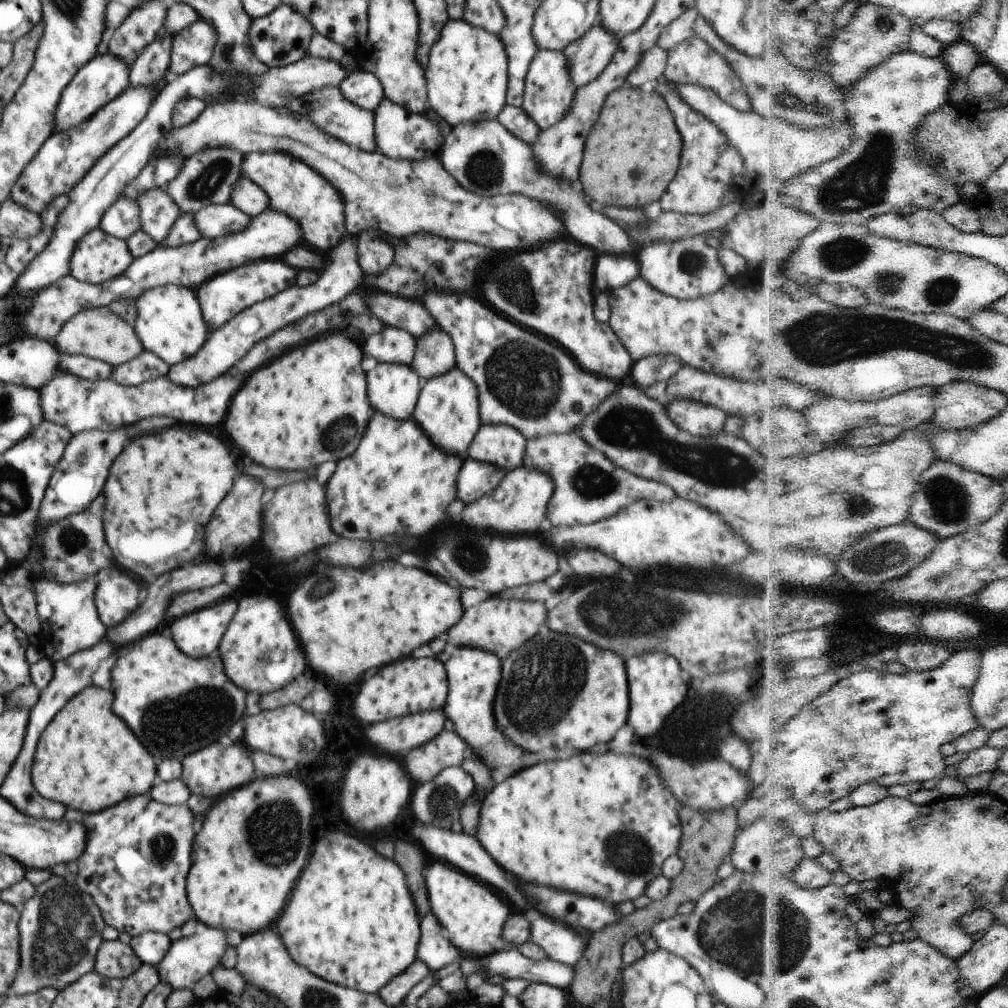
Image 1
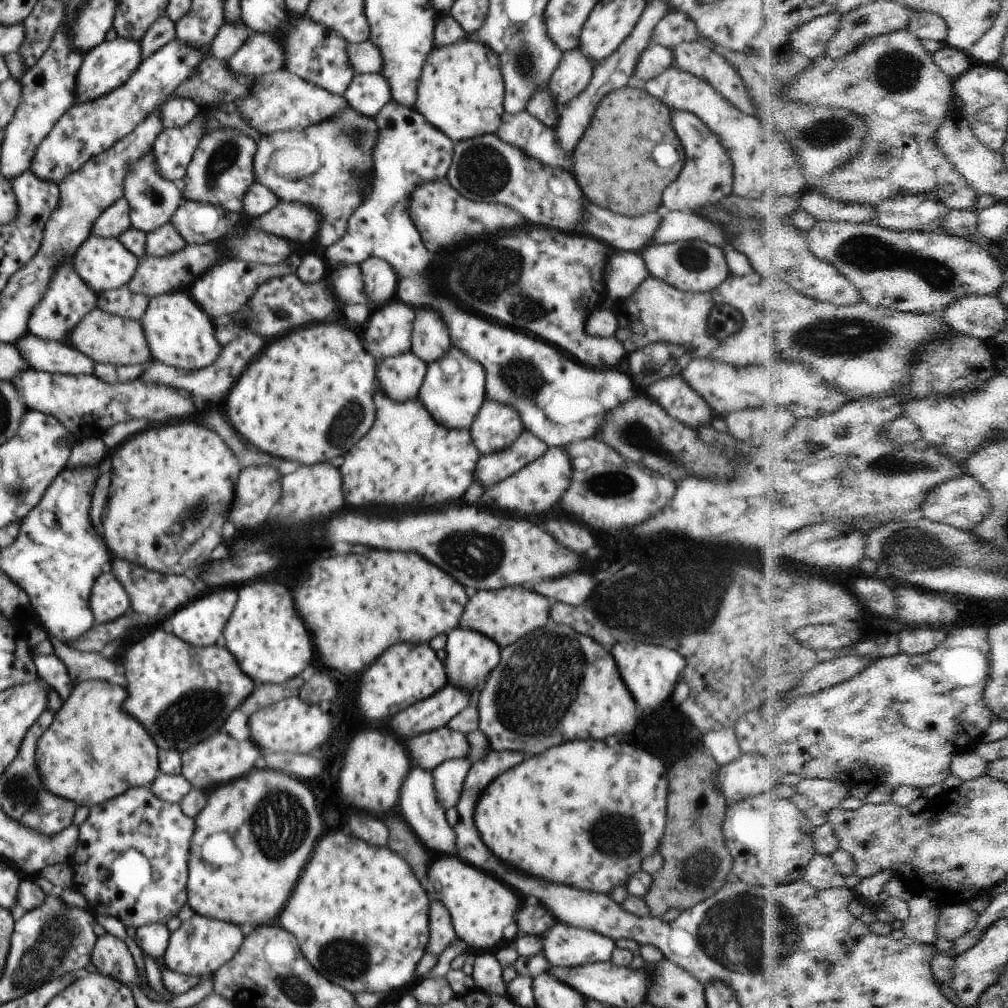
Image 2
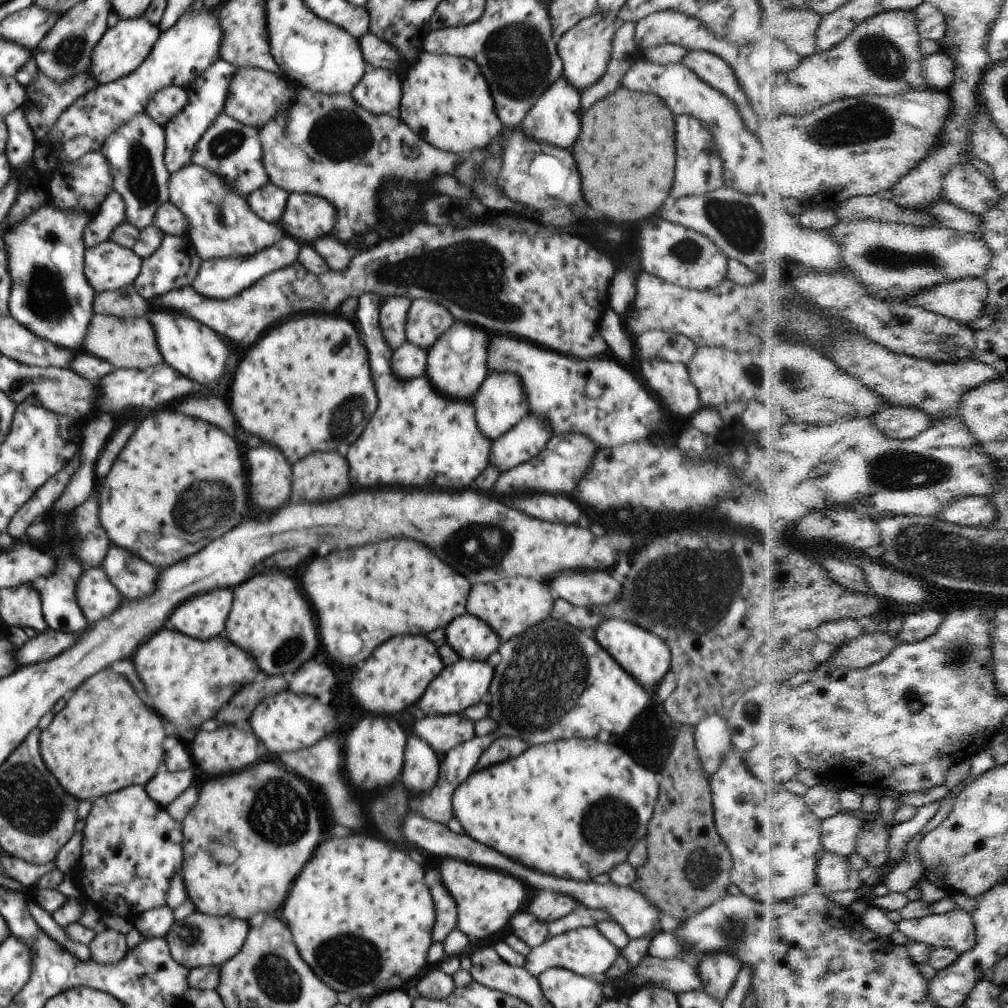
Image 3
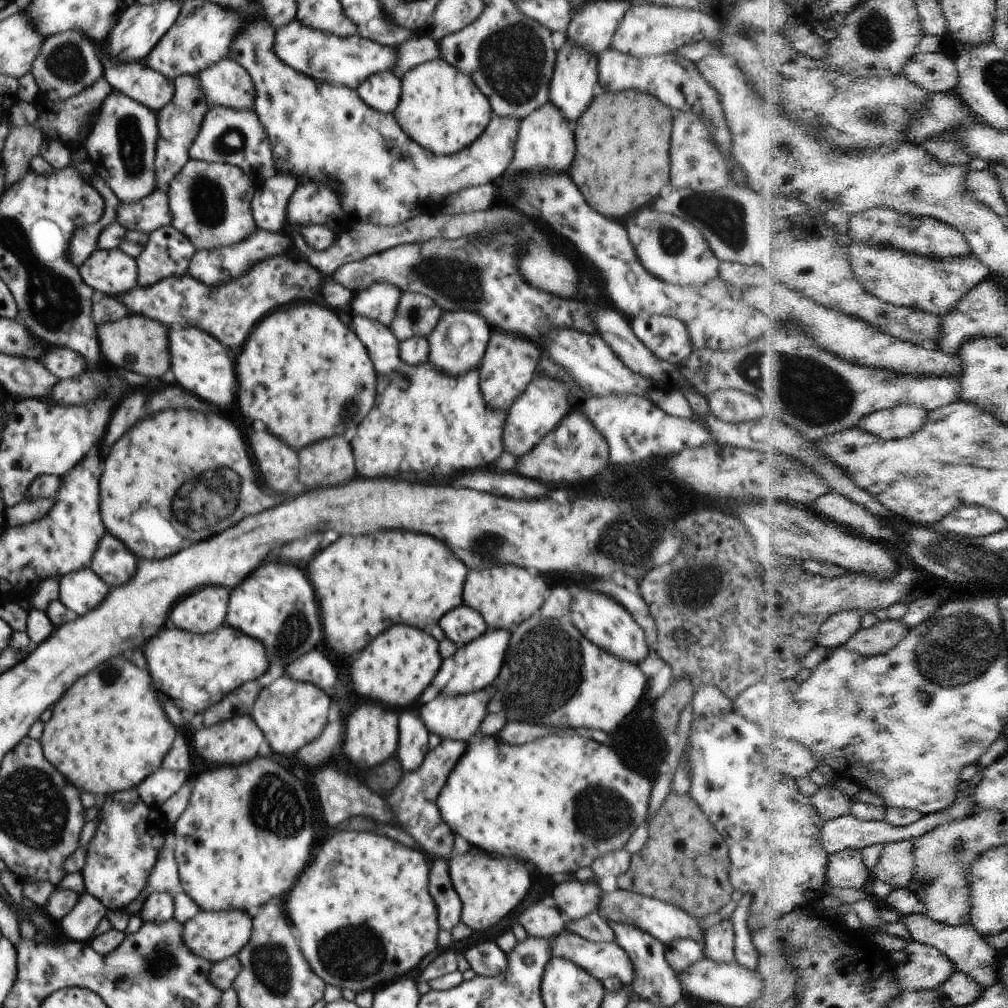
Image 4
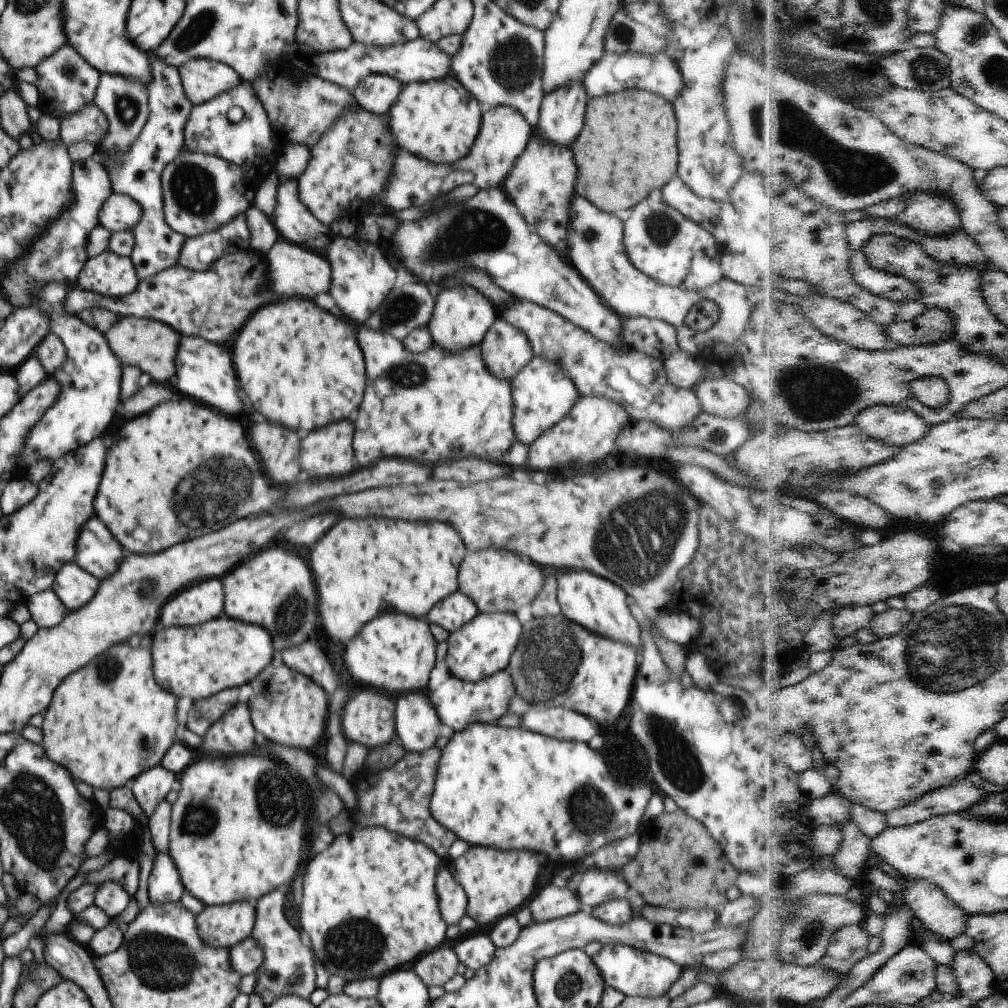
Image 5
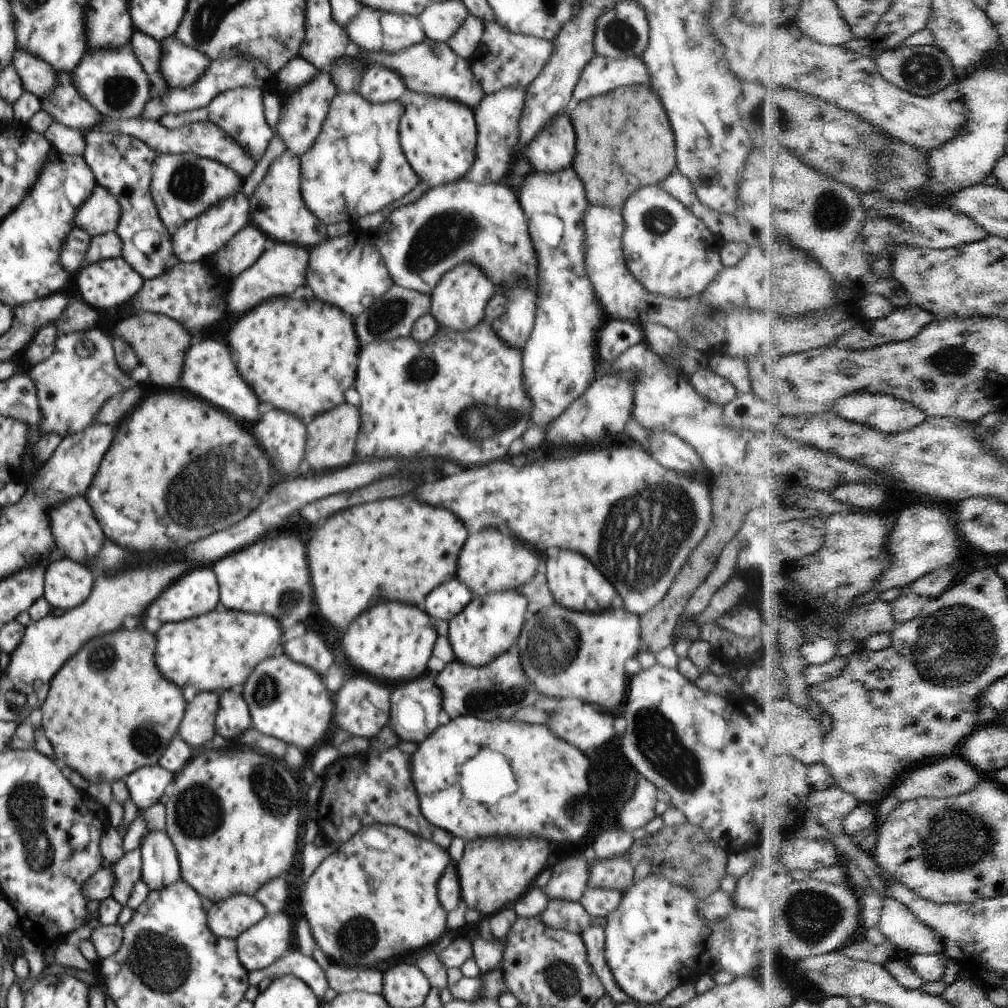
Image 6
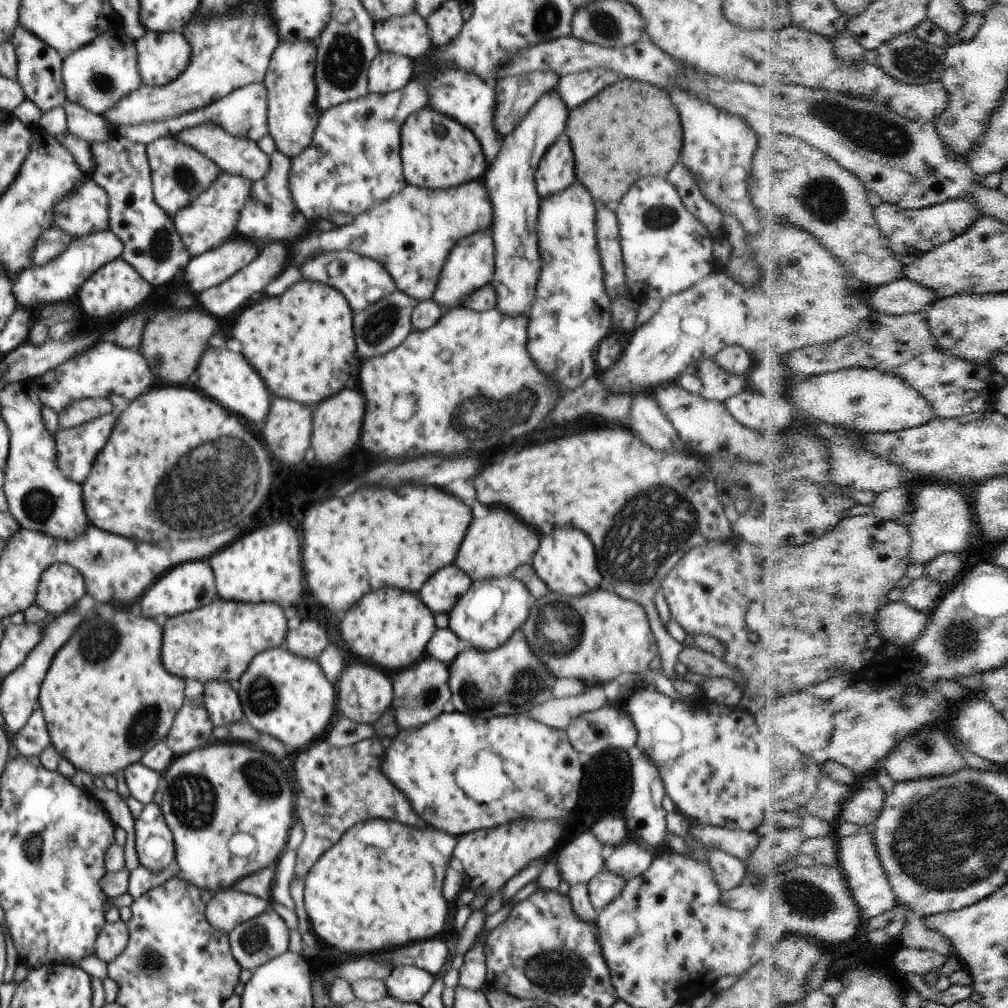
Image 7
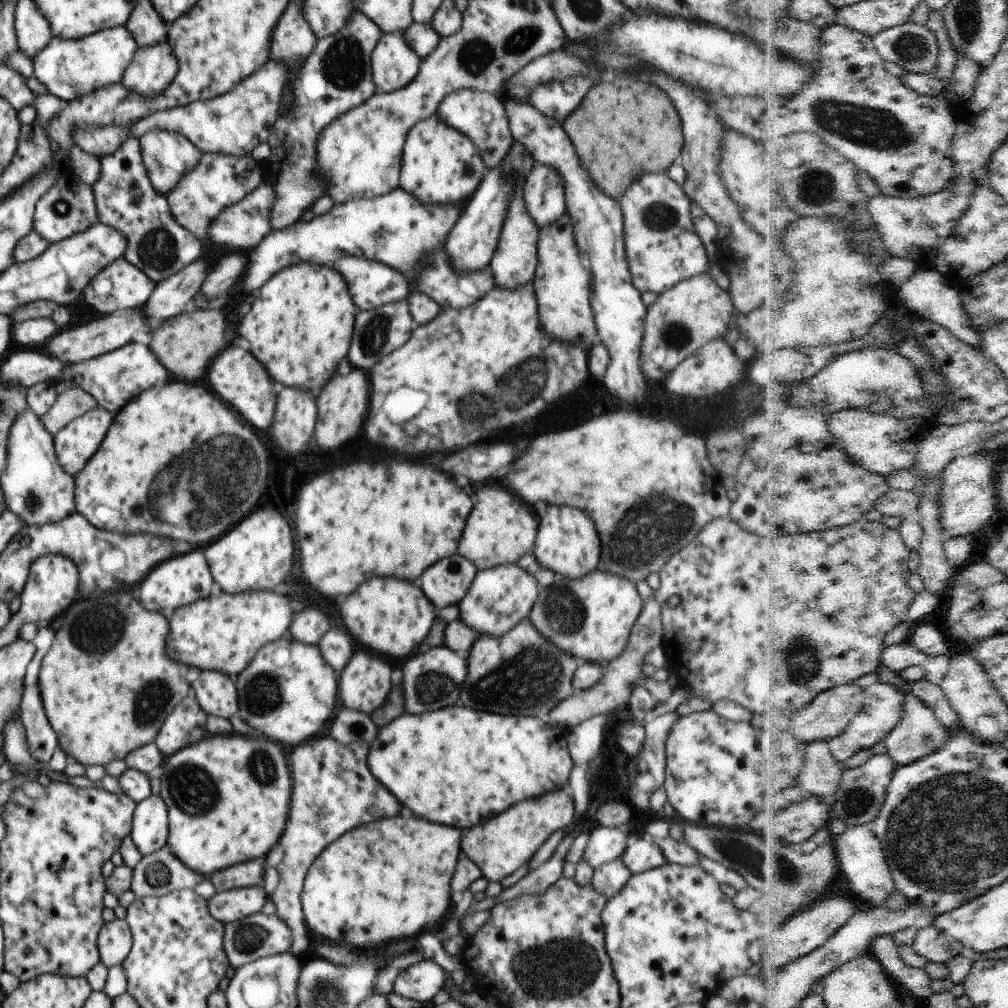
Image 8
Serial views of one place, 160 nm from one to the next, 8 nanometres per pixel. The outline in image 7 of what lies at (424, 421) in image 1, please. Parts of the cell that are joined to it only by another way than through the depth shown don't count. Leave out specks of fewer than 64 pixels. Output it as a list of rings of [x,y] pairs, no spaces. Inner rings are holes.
[[[491,232],[475,233],[456,243],[450,256],[443,264],[432,300],[442,307],[444,312],[462,306],[462,304],[483,286],[490,285],[494,278],[495,256]]]

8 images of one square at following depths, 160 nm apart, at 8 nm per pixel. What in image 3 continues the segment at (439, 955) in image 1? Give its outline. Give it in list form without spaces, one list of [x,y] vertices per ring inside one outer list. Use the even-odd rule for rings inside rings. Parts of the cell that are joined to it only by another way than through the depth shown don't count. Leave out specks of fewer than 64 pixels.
[[[440,882],[434,886],[432,898],[436,906],[436,918],[432,929],[433,942],[443,943],[446,936],[457,928],[457,908],[452,895]]]

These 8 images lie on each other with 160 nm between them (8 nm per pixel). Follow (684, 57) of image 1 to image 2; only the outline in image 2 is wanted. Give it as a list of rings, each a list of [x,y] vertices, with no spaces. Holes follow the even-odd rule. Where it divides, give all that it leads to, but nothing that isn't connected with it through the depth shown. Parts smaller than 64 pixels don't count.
[[[701,41],[679,44],[678,47],[673,49],[671,66],[709,82],[726,100],[730,101],[730,104],[733,104],[742,112],[746,112],[747,115],[756,114],[756,105],[751,99],[743,80],[740,80],[737,70],[723,56],[708,47],[707,44]]]

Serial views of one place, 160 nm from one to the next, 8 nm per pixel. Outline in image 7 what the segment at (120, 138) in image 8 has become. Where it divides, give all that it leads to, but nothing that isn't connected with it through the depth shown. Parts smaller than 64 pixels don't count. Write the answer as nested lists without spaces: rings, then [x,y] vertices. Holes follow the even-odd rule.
[[[67,100],[63,107],[67,114],[67,130],[90,144],[106,140],[115,131],[103,116],[94,114],[79,104]]]

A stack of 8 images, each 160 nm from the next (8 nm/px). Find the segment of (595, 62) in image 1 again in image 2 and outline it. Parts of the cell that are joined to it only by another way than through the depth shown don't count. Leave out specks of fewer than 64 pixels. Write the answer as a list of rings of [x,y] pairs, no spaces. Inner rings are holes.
[[[579,48],[562,53],[559,65],[548,82],[560,109],[590,84],[594,67],[591,58]]]

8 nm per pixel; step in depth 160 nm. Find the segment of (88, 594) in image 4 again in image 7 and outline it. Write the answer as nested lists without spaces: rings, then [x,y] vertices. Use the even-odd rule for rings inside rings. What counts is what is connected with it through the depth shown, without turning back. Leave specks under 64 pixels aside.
[[[54,563],[41,574],[35,603],[48,614],[59,614],[72,608],[86,594],[84,577],[66,563]]]

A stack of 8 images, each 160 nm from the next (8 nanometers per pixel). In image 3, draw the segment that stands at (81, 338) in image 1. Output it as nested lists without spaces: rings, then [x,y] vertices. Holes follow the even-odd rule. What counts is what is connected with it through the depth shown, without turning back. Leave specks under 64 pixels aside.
[[[95,313],[88,325],[82,351],[114,364],[118,369],[145,369],[164,361],[148,317],[143,316],[124,319]]]

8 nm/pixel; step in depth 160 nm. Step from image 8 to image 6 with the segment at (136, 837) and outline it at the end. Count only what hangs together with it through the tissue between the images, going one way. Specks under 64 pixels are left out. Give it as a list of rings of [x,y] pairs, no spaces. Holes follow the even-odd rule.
[[[149,832],[142,840],[141,880],[151,891],[159,891],[181,878],[174,843],[167,832]]]

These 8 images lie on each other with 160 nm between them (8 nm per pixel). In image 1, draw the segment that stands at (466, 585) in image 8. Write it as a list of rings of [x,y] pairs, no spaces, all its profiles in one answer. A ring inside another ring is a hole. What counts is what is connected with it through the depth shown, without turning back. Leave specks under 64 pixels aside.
[[[456,647],[451,658],[444,664],[449,693],[443,714],[452,721],[454,732],[467,742],[468,751],[486,765],[496,782],[510,778],[524,760],[524,749],[515,745],[495,721],[494,699],[500,684],[501,664],[502,660],[495,654],[470,647]]]

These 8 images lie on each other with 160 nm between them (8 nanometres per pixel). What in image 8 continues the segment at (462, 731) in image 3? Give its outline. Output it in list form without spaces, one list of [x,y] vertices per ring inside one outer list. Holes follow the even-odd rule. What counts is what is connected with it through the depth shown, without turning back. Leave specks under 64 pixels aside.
[[[526,619],[504,636],[478,636],[469,650],[467,663],[468,674],[460,690],[460,700],[466,708],[512,716],[538,716],[546,723],[549,723],[549,710],[572,695],[573,674],[579,665],[572,656],[546,642]]]

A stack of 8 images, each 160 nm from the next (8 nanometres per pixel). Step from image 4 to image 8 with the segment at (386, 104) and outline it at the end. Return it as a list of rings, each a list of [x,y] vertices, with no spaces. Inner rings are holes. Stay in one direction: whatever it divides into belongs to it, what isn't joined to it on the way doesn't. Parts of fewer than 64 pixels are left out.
[[[403,32],[383,33],[371,54],[376,93],[405,87],[416,78],[421,58],[405,41]]]

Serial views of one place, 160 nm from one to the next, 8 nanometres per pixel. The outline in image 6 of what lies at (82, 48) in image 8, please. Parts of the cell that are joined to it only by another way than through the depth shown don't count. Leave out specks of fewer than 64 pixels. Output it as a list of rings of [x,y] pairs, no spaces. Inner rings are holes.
[[[129,45],[118,51],[87,52],[70,74],[75,89],[108,119],[137,119],[151,98],[147,72]]]

